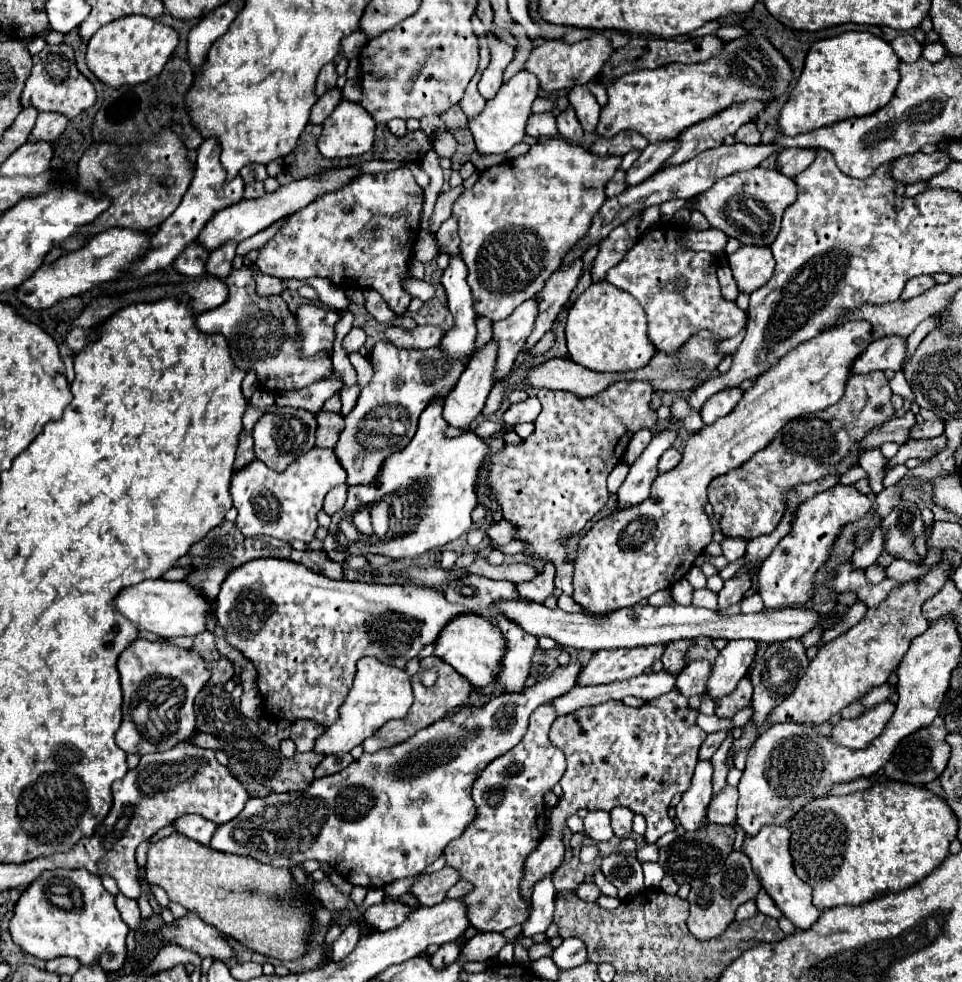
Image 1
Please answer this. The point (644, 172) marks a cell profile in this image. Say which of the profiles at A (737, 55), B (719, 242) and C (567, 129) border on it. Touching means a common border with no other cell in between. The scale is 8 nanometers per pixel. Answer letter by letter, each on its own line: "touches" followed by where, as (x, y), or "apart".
A: touches (663, 140)
B: apart
C: apart

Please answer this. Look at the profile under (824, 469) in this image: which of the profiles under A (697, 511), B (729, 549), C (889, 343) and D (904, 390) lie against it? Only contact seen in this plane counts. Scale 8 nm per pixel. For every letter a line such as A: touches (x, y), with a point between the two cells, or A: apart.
A: touches (775, 436)
B: touches (736, 537)
C: touches (867, 373)
D: touches (890, 387)

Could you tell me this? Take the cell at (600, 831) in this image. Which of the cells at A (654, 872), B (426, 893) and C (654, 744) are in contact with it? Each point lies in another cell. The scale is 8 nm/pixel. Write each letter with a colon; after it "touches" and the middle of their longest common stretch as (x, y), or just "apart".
A: apart
B: apart
C: touches (600, 809)

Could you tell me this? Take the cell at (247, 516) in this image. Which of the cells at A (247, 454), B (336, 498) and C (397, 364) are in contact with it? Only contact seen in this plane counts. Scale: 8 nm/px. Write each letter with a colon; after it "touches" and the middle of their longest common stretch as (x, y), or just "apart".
A: touches (245, 466)
B: touches (328, 491)
C: touches (340, 464)

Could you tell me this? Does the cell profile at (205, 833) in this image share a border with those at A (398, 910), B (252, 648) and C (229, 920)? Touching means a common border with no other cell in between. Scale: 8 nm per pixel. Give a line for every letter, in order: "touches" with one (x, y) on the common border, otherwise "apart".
A: apart
B: apart
C: touches (191, 838)

